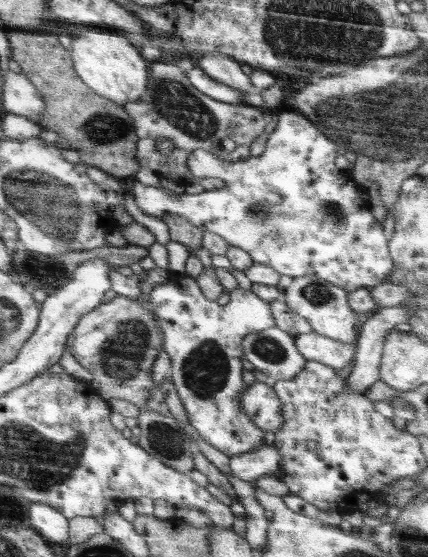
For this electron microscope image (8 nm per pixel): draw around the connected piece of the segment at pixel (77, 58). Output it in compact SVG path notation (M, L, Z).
M91 29L85 33L73 33L70 56L73 69L85 85L108 100L125 104L137 101L146 92L149 79L149 63L141 55L139 47L114 30Z

